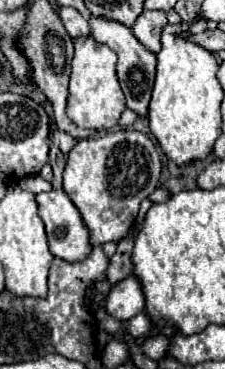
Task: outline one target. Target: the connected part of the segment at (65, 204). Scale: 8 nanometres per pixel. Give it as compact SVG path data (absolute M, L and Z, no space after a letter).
M64 190L36 194L38 214L46 226L50 252L62 260L84 260L92 246L80 212Z

